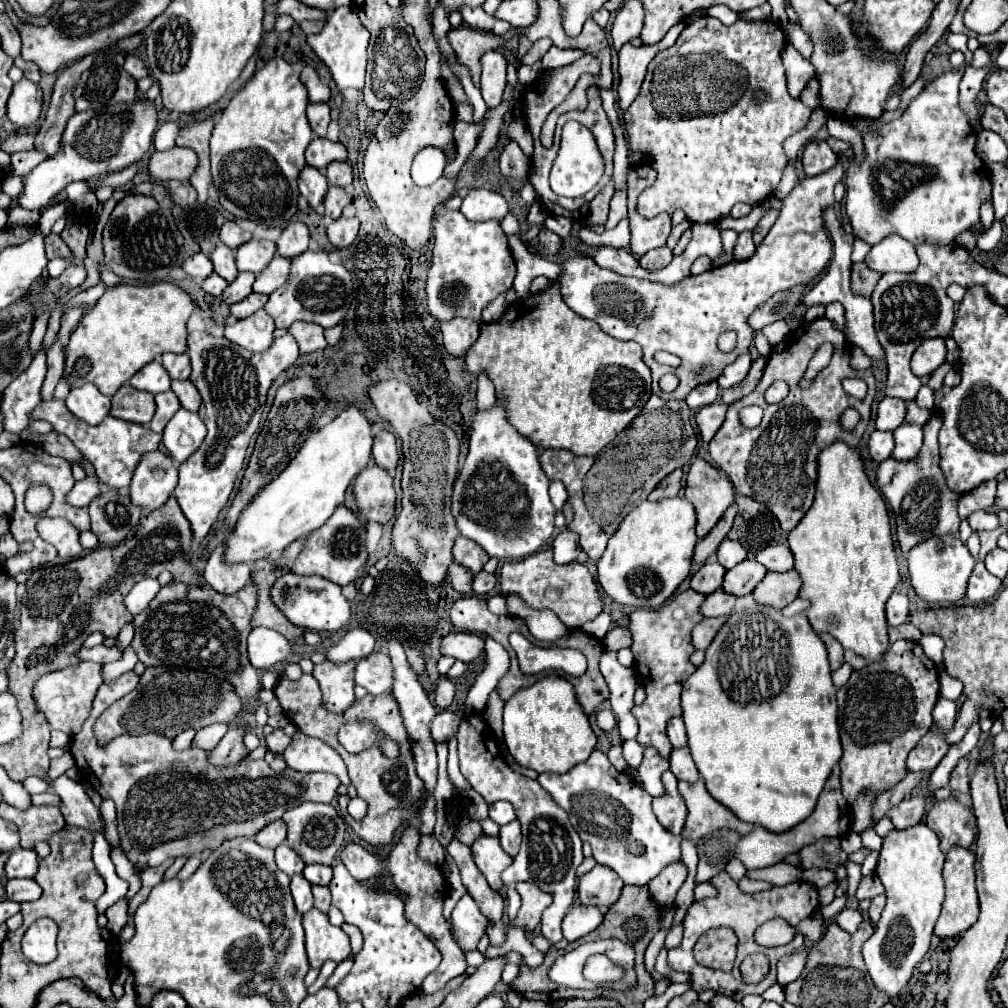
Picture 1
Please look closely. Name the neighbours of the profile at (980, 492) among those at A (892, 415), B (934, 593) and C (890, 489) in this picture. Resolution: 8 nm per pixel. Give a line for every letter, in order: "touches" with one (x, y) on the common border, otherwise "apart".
A: apart
B: touches (960, 539)
C: touches (958, 514)

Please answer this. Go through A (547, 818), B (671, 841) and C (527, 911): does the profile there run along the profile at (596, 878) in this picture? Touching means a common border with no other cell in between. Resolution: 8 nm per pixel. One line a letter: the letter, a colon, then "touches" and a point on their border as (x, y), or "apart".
A: touches (575, 886)
B: touches (612, 870)
C: apart

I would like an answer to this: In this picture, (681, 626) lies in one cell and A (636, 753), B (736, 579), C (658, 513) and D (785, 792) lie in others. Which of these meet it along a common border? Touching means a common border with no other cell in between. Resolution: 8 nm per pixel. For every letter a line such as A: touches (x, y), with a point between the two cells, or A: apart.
A: touches (639, 742)
B: apart
C: touches (654, 608)
D: touches (682, 689)

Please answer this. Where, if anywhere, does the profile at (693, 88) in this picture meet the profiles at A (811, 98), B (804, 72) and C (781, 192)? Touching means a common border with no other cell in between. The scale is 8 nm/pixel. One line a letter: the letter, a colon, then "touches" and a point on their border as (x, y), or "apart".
A: touches (804, 103)
B: touches (785, 73)
C: touches (779, 180)

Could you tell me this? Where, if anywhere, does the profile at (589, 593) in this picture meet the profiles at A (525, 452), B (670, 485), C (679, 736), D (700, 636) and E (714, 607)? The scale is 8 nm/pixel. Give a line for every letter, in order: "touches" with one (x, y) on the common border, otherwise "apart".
A: touches (527, 556)
B: apart
C: apart
D: apart
E: apart

